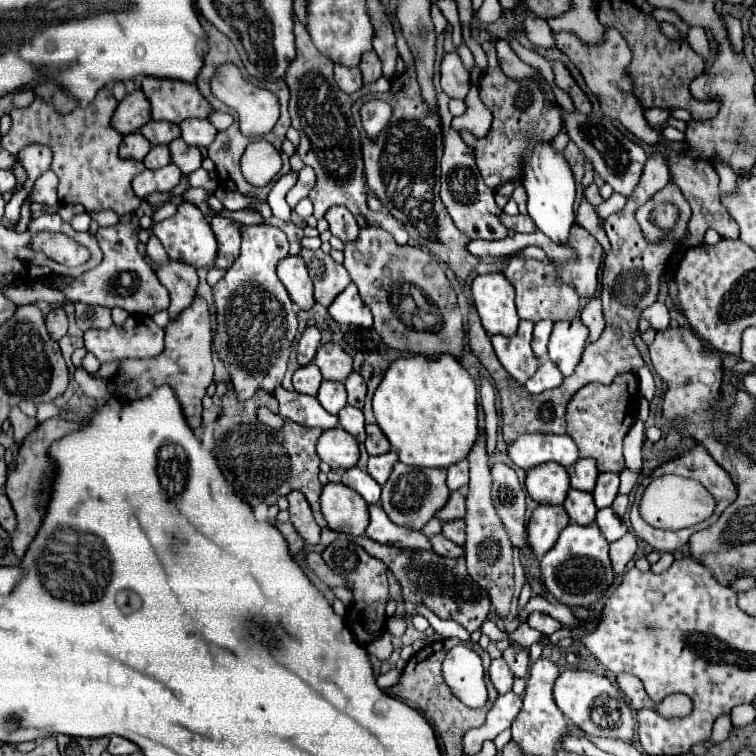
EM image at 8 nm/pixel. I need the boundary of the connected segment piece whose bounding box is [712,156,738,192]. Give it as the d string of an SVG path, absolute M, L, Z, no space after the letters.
M714 156L714 168L716 168L716 172L718 172L718 176L720 176L720 190L722 192L732 192L734 190L734 186L736 186L736 174L734 174L734 170L730 168L730 164L728 162L724 162L724 160L720 160L718 156Z

